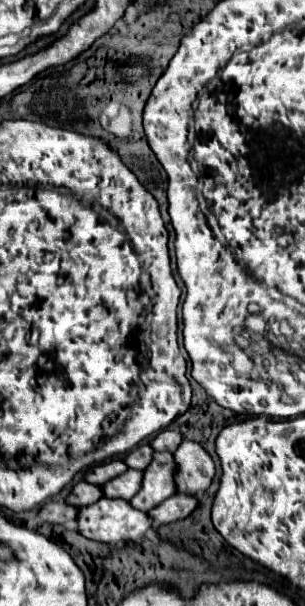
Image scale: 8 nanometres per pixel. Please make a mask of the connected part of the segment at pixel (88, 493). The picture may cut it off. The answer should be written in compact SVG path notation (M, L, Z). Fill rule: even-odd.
M79 482L79 484L75 484L67 502L77 506L77 508L83 508L83 506L95 504L99 498L103 498L101 486L95 486L95 484L89 484L89 482Z

